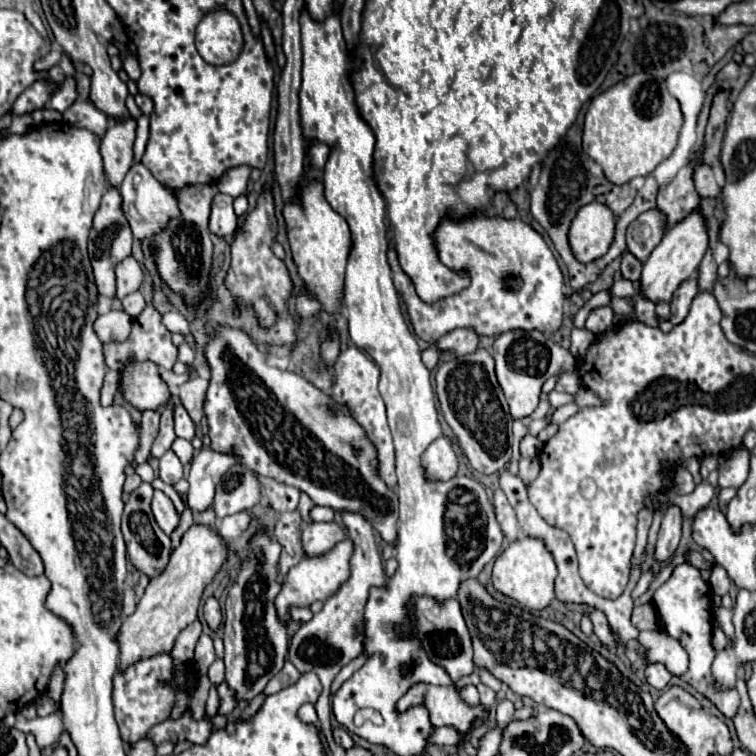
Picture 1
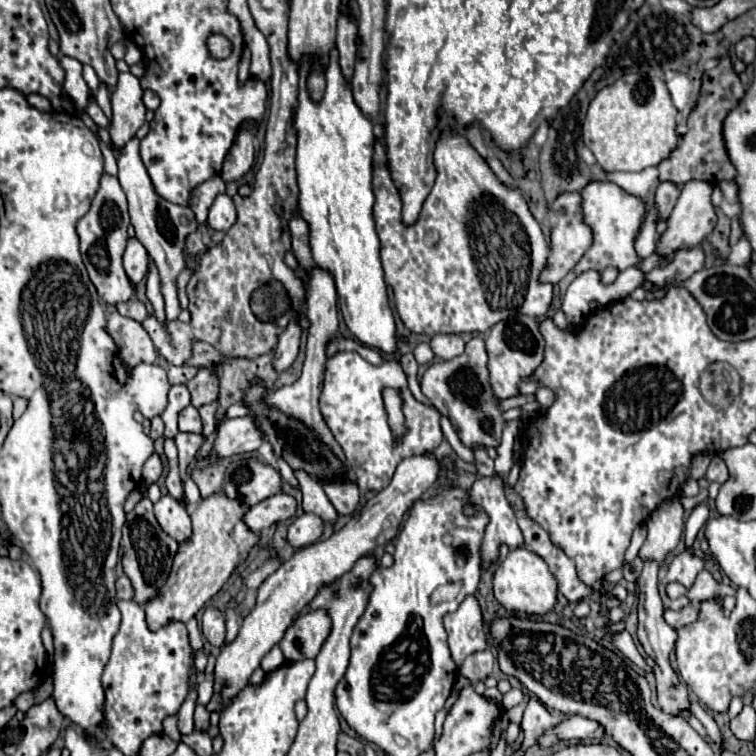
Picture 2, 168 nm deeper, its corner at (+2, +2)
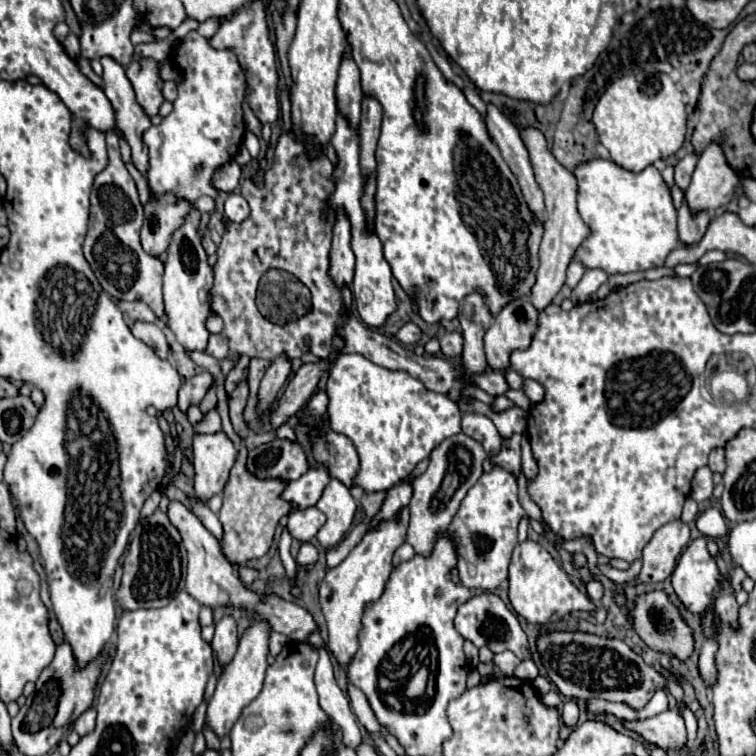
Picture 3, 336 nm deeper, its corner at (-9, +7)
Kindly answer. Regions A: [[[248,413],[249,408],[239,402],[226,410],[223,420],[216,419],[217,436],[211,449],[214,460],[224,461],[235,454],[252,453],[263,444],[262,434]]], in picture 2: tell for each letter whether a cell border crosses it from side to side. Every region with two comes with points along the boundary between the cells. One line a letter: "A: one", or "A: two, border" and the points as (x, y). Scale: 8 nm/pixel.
A: two, border (247, 415), (225, 419), (217, 427)

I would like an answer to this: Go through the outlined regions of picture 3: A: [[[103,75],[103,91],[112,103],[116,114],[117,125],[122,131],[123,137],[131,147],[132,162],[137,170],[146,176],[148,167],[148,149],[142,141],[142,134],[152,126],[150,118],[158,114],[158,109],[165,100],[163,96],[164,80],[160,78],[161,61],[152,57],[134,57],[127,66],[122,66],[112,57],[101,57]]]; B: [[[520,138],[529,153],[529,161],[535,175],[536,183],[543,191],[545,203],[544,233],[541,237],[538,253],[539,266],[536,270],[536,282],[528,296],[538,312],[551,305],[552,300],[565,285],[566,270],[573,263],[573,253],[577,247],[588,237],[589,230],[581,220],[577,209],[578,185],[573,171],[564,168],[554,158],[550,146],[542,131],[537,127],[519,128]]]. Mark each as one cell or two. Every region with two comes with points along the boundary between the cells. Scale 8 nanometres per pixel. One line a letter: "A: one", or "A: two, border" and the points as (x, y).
A: two, border (125, 66), (124, 72), (132, 85), (135, 100), (151, 117)
B: one

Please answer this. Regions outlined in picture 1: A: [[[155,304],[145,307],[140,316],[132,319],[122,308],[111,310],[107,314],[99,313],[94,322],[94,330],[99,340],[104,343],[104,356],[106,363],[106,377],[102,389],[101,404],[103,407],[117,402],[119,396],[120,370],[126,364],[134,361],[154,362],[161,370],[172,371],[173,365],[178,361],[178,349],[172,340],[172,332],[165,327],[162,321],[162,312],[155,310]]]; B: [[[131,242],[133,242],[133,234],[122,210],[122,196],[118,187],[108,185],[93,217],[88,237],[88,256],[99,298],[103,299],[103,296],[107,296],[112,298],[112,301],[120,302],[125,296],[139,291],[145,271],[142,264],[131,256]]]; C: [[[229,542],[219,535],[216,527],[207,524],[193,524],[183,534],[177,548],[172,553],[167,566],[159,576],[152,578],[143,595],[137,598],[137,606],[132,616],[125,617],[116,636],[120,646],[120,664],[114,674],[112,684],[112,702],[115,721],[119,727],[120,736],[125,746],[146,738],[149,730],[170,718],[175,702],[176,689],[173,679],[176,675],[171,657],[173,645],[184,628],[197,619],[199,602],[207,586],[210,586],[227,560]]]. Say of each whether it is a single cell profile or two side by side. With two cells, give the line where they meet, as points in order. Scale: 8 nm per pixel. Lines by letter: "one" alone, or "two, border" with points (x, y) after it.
A: two, border (132, 319), (129, 335), (125, 339), (104, 343)
B: two, border (130, 255), (127, 255), (114, 268), (116, 299)
C: two, border (169, 653), (159, 652), (148, 657), (142, 657), (122, 670), (118, 669)

